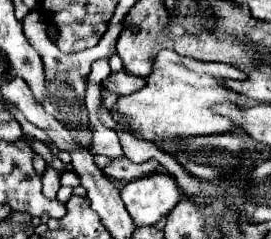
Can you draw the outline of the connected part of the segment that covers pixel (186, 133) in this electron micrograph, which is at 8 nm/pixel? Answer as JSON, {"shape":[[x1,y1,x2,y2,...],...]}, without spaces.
{"shape":[[161,51,155,59,155,67,153,67,151,75,147,77,147,85,143,89,139,89,137,93,119,97,115,109,121,115,125,115,129,119,129,125,141,135,141,139,147,139,147,141,157,141,157,139,167,139,167,137,191,137,191,135,195,137,195,135,227,133,235,127,233,121,229,117,219,115,213,109,215,105,229,101,231,91,225,85,227,79,243,81,243,79,247,79,247,75,243,71,239,71,237,67,227,65,227,63,203,63,203,61,195,61,189,57,181,57,173,51]]}

